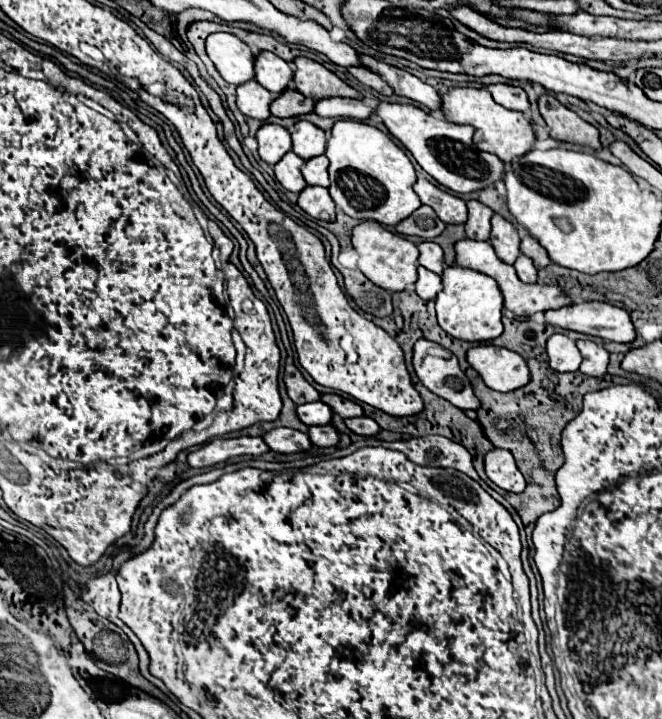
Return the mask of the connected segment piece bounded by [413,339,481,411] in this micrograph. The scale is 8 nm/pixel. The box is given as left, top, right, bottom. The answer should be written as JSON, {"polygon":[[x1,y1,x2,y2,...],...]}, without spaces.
{"polygon":[[419,339,419,341,415,343,413,367,415,367,415,373,417,373,419,381,421,381,429,391,433,391,435,395,447,399,447,401,453,403,455,407,459,407,459,409,463,409,463,411,467,411,467,409,477,411,477,409,481,407,479,399,477,399,475,393,473,393,473,387,471,387,467,375,461,371,459,363,457,363,457,357,455,357,451,351,443,349,441,345,437,345,437,343,433,343,433,341,427,341,427,339]]}

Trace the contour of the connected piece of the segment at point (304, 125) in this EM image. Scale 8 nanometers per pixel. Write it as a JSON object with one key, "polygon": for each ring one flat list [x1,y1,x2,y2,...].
{"polygon":[[297,121,293,127,293,133,291,133,291,139,293,139,293,151,309,161,317,155,323,155,325,153,325,133,315,127,313,123,309,121]]}

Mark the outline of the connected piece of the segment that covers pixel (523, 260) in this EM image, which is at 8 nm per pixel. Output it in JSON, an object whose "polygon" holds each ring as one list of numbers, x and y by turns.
{"polygon":[[519,255,513,267,517,269,517,277,519,277,523,283,535,283,535,281,537,281,537,269,535,269,535,265,529,261,529,257]]}

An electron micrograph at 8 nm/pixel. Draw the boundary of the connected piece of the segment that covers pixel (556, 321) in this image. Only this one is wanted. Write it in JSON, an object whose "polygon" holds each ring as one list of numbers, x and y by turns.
{"polygon":[[585,301,555,311,551,309,545,313,545,321,553,327,587,333,615,343,633,343,637,337,633,321,625,309,599,301]]}

